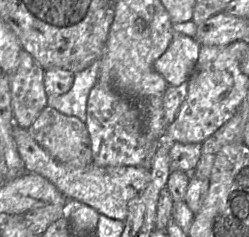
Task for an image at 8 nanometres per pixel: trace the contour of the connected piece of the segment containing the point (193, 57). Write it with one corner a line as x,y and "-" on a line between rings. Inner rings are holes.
175,35
166,52
155,62
155,70
168,86
187,84
199,56
201,45
195,38

